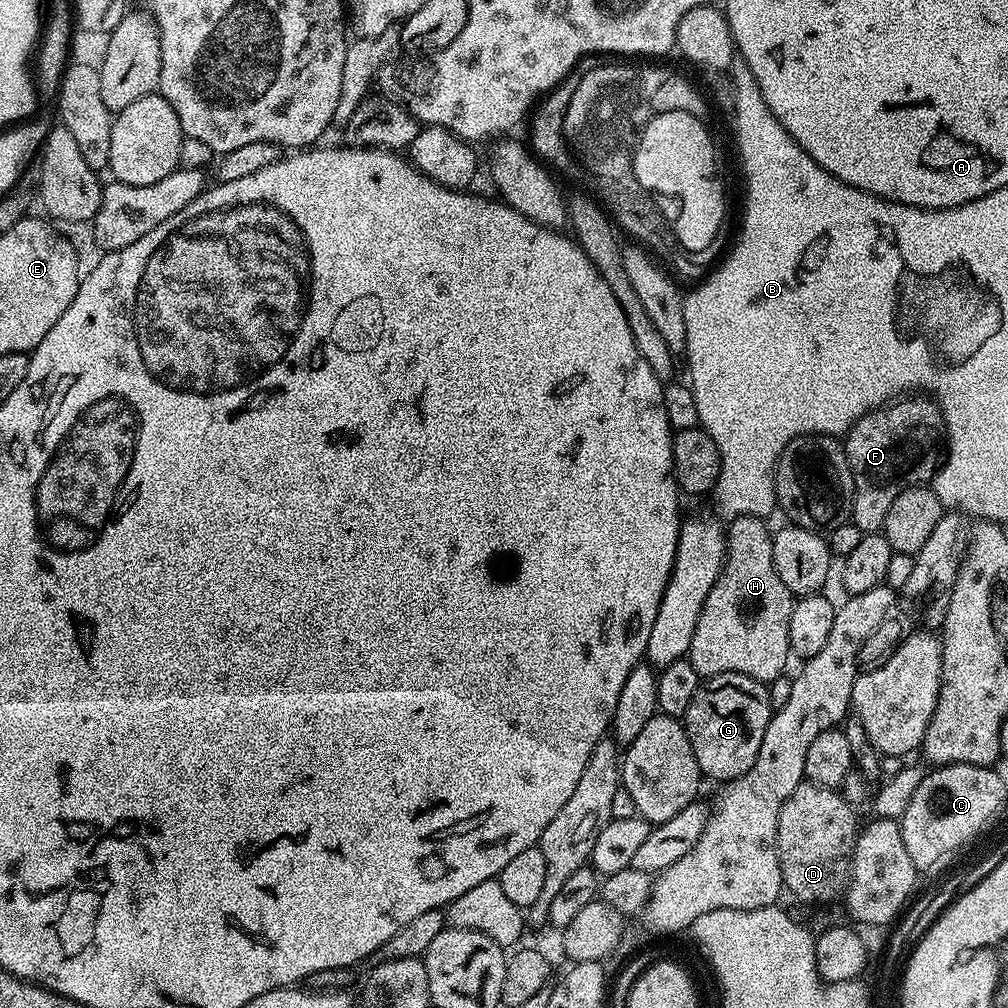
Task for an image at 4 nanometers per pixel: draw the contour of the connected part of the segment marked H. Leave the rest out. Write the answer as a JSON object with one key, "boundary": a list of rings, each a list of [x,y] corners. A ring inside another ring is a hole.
{"boundary":[[[737,516],[727,525],[724,565],[718,574],[718,582],[714,582],[714,590],[706,594],[706,606],[702,606],[702,614],[698,614],[698,626],[694,626],[694,642],[690,642],[686,657],[702,678],[723,672],[741,672],[755,680],[771,682],[785,675],[784,667],[790,661],[788,643],[794,597],[786,582],[778,578],[778,570],[774,570],[774,532],[764,524],[767,523],[758,516]]]}

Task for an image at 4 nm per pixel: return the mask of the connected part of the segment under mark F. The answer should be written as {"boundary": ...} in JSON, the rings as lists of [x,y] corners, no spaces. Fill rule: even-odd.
{"boundary":[[[908,394],[903,398],[897,398],[882,408],[876,408],[872,412],[866,413],[862,418],[858,418],[853,422],[851,428],[848,429],[846,435],[843,437],[842,443],[844,445],[844,453],[848,459],[848,465],[852,471],[852,498],[850,501],[850,516],[851,523],[858,526],[858,530],[862,533],[880,532],[884,527],[884,519],[886,518],[886,510],[890,510],[890,505],[894,503],[894,498],[898,498],[898,494],[902,494],[902,490],[907,488],[915,488],[917,486],[924,486],[935,477],[941,463],[942,463],[942,433],[945,431],[944,417],[940,414],[940,407],[936,401],[924,394]]]}

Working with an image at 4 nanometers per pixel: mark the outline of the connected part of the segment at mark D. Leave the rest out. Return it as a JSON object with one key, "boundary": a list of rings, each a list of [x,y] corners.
{"boundary":[[[802,783],[796,787],[794,794],[790,794],[790,798],[786,798],[778,814],[776,849],[787,895],[789,892],[804,904],[828,904],[843,897],[852,871],[852,851],[858,835],[858,823],[852,812],[855,812],[853,805],[844,801],[837,789],[823,788],[817,784]]]}

